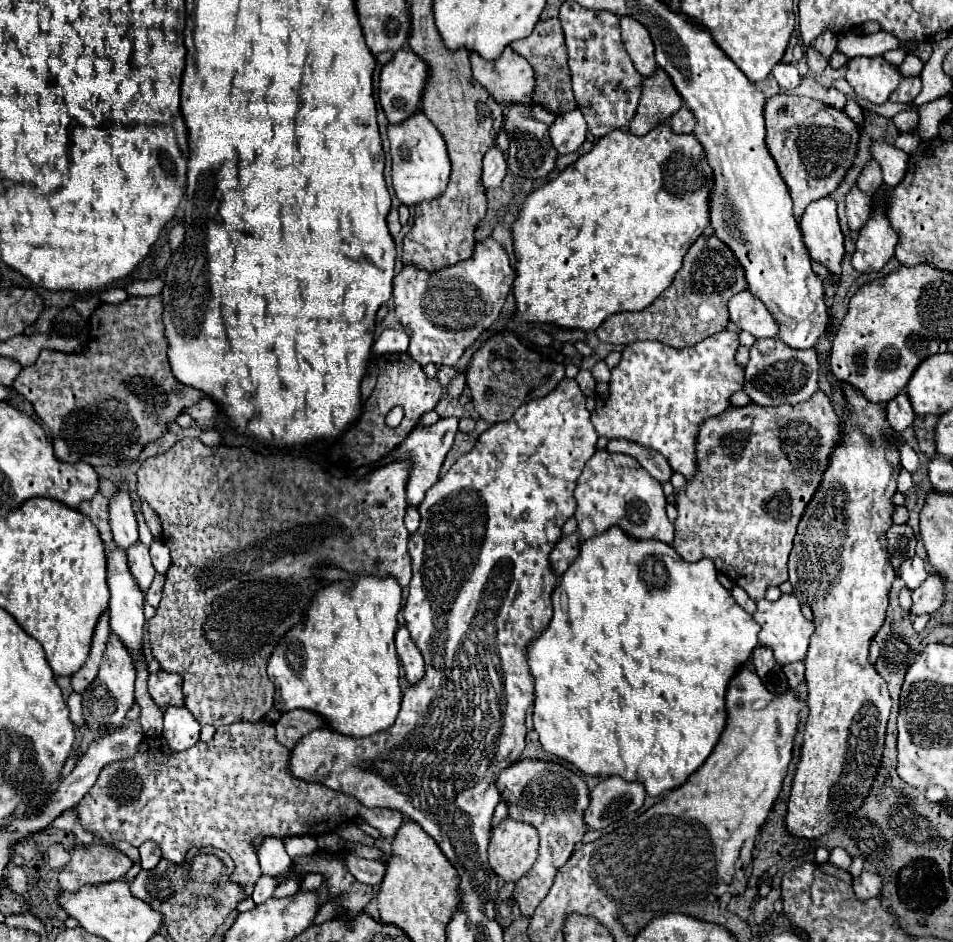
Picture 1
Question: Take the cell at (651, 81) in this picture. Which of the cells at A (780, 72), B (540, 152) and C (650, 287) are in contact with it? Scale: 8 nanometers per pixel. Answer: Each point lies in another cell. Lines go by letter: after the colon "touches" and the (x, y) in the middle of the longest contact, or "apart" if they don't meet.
A: apart
B: apart
C: touches (645, 133)

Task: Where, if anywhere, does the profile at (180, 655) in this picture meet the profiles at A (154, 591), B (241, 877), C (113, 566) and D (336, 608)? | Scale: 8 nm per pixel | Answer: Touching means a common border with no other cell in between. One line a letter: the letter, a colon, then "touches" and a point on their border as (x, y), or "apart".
A: touches (161, 591)
B: touches (240, 721)
C: touches (144, 629)
D: touches (283, 637)

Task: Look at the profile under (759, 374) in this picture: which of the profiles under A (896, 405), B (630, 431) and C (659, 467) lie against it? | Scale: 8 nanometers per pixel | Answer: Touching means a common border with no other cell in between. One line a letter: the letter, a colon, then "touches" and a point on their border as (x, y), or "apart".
A: apart
B: touches (743, 378)
C: apart

